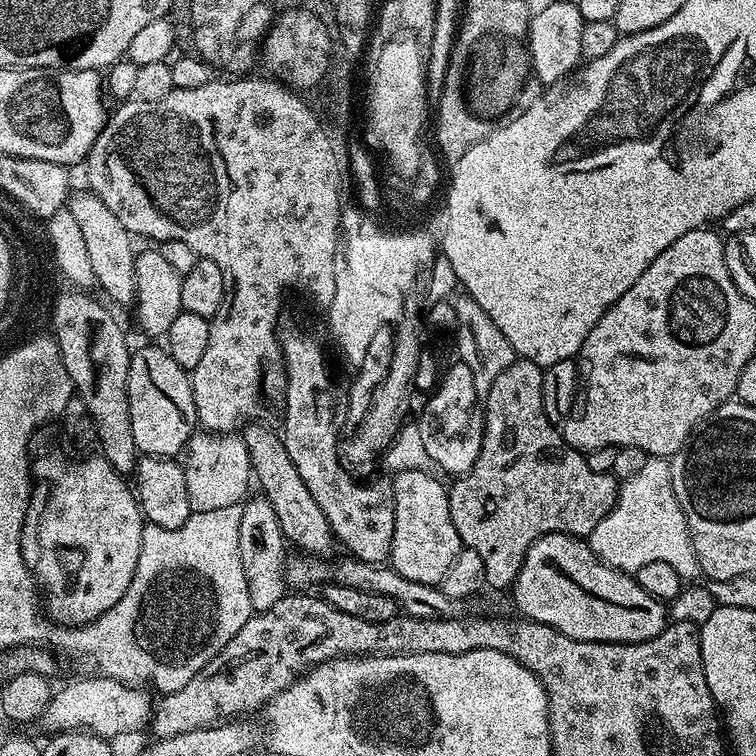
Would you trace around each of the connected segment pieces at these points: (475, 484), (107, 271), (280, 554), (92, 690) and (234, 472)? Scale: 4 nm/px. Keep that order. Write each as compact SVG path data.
M523 358L513 360L483 397L484 437L482 450L464 476L455 477L448 488L450 522L458 530L461 545L475 550L482 558L486 570L485 585L491 588L511 589L524 554L538 538L551 532L564 532L568 536L587 538L594 526L610 514L616 501L618 480L611 472L590 470L585 453L564 441L561 429L548 421L542 406L542 374L539 364Z
M91 190L84 192L73 191L69 195L66 210L74 214L74 222L82 229L82 238L86 241L86 250L90 253L90 270L94 270L94 278L98 288L101 288L110 299L111 303L131 305L136 298L136 283L134 282L134 262L136 252L132 243L133 237L122 226L118 214L102 202Z
M262 494L245 499L242 507L244 513L239 527L239 549L242 566L248 573L250 602L253 613L265 612L274 606L286 594L286 541L282 534L282 526L278 526L278 514L274 514L274 506Z
M84 674L79 678L81 680L72 680L65 688L57 687L53 691L52 701L43 714L43 719L48 720L52 730L87 730L105 738L113 738L123 732L136 732L151 721L154 700L144 693L143 687L123 684L121 680L95 674Z
M202 432L193 433L188 442L186 465L187 496L193 512L218 510L240 504L252 486L252 463L243 439L215 436Z

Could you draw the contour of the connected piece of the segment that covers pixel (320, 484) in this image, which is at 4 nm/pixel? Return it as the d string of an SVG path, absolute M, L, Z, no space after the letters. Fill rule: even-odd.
M292 335L280 348L284 351L284 369L286 370L286 410L282 417L282 439L286 446L286 454L290 454L290 462L294 462L302 482L306 482L306 490L318 502L322 514L326 514L326 522L330 522L333 537L345 548L349 557L367 564L383 565L392 555L394 542L394 490L391 479L373 479L361 482L357 477L342 470L336 445L342 436L342 400L336 397L336 388L328 377L328 364L324 361L325 349L317 343Z

